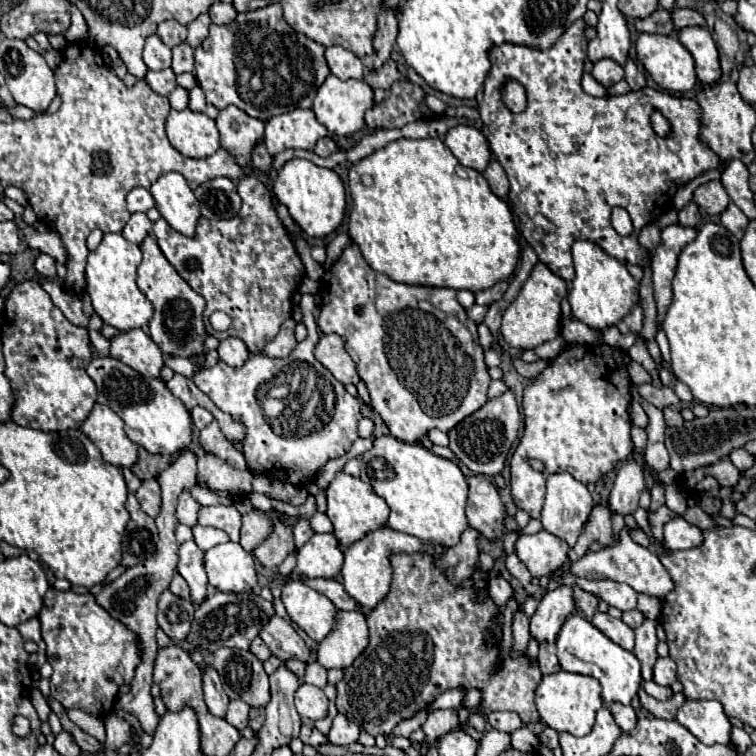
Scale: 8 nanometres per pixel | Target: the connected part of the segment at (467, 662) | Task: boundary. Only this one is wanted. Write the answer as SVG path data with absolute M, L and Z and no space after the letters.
M398 553L392 555L394 579L386 599L382 599L374 609L368 611L368 627L370 627L370 643L364 653L344 669L344 679L336 685L338 713L346 715L354 721L362 731L376 735L390 735L392 729L402 721L412 717L418 709L432 703L440 693L450 687L466 687L480 689L482 703L486 713L492 711L516 711L524 723L540 719L534 705L534 691L542 681L538 665L528 665L526 657L506 659L498 671L494 671L494 663L498 659L498 647L486 645L486 629L492 627L492 619L498 615L496 605L490 597L484 603L474 599L476 589L472 579L462 583L462 587L454 587L444 579L444 571L440 571L428 553Z

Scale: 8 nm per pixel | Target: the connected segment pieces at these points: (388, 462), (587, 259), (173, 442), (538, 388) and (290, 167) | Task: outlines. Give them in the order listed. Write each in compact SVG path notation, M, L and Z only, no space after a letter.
M392 435L376 437L374 447L362 455L362 461L360 479L370 483L386 499L390 507L388 525L392 529L430 545L454 547L460 541L460 535L468 529L464 513L468 483L454 461L434 455L420 443L404 443Z
M576 241L572 247L572 257L576 267L576 277L572 281L572 289L568 295L572 315L594 329L606 329L618 325L638 303L638 283L628 273L626 265L620 263L618 259L608 257L592 241Z
M94 357L88 365L88 375L98 387L98 401L108 405L126 423L124 431L136 445L152 455L174 455L192 443L192 419L186 405L172 395L162 379L144 377L126 363L114 357Z
M602 343L594 345L570 345L564 353L560 353L554 361L550 361L548 369L542 371L526 389L522 399L522 413L524 413L524 435L520 445L516 447L510 469L512 469L512 497L518 509L524 509L532 519L540 519L540 511L544 505L546 493L546 479L542 473L534 471L526 459L540 459L546 467L546 477L552 473L570 473L582 483L598 481L602 475L612 471L616 463L628 459L632 455L634 445L630 439L630 377L622 363L612 359L612 349Z
M292 159L278 171L272 193L288 207L294 223L308 237L326 237L334 233L344 221L346 191L342 179L332 169L318 167L306 159Z

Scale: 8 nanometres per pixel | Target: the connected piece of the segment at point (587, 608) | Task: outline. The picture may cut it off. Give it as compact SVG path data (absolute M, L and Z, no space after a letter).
M574 585L572 587L572 591L574 591L574 599L576 599L576 603L578 603L578 607L582 609L582 613L588 621L594 617L594 613L598 611L598 603L600 603L600 597L598 595L594 595L594 593L588 593L588 591L584 591L582 587L578 587L578 585Z

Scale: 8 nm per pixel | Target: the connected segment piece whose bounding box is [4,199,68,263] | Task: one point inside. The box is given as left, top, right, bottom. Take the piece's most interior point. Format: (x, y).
(50, 243)

